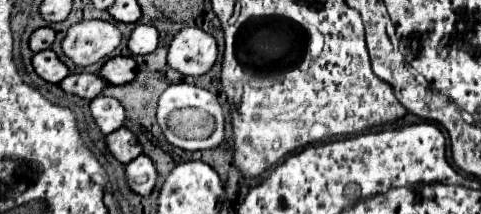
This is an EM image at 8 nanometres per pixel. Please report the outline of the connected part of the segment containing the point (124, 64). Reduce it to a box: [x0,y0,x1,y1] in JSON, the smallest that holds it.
[99,57,137,85]

